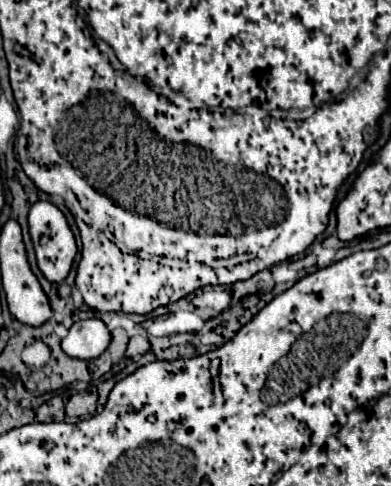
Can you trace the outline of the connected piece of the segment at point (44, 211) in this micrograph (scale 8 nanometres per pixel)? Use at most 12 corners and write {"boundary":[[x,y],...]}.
{"boundary":[[50,202],[28,214],[40,272],[62,282],[78,252],[64,214]]}

